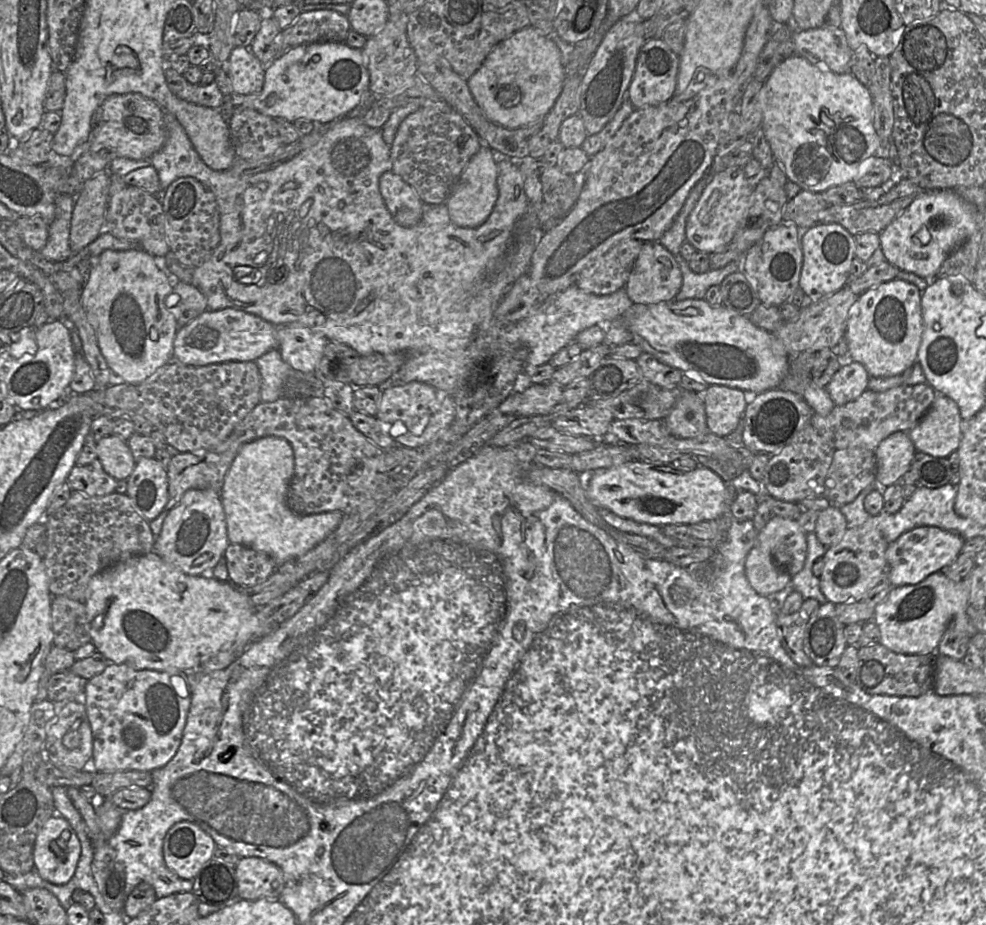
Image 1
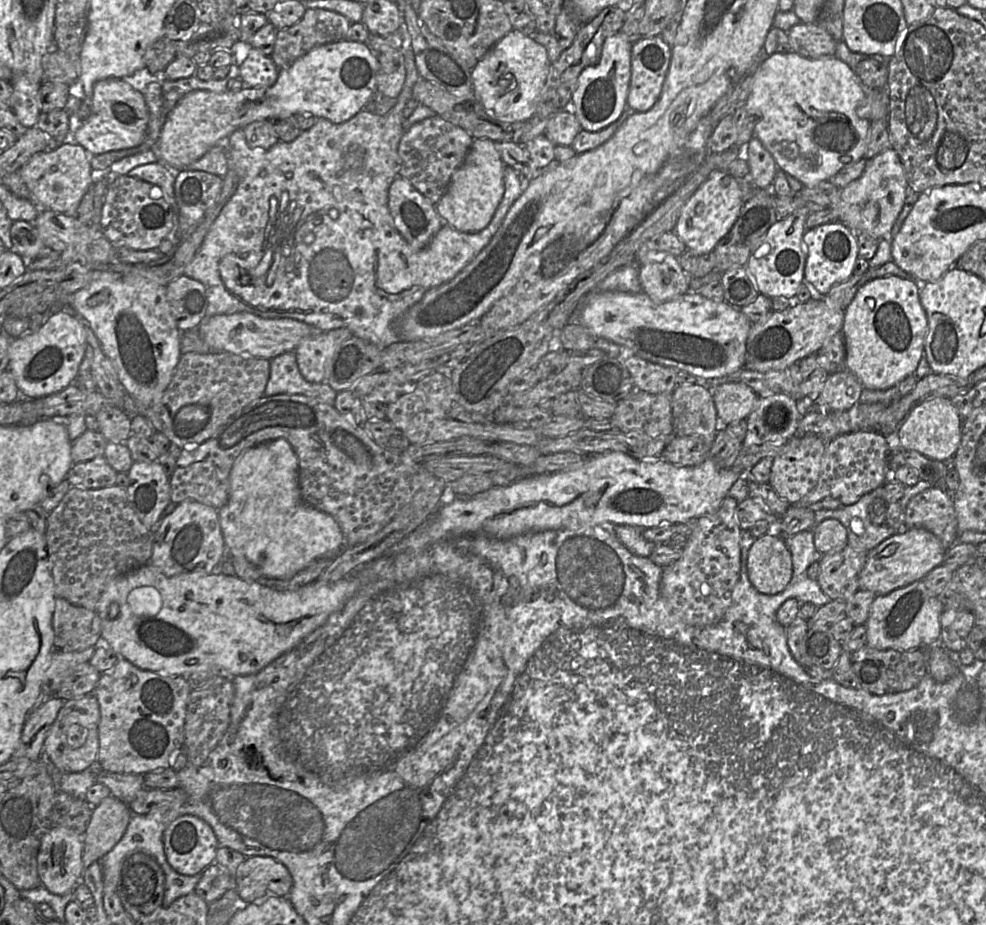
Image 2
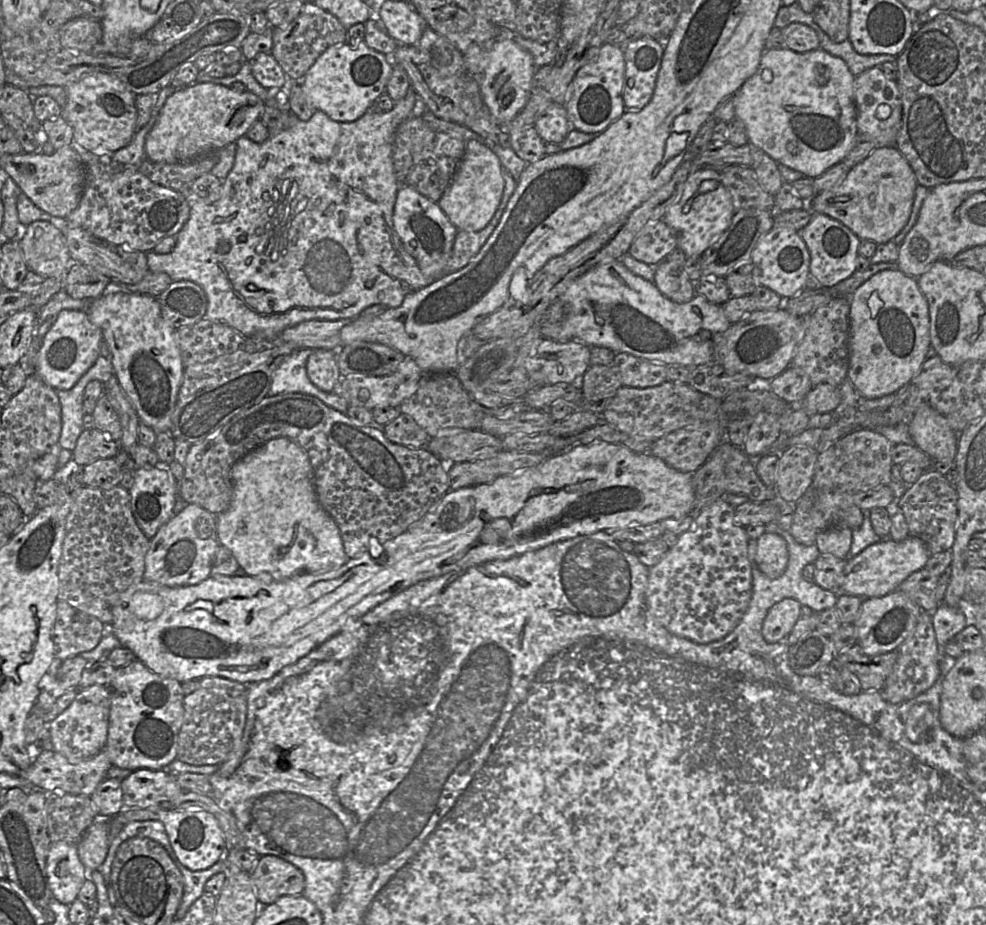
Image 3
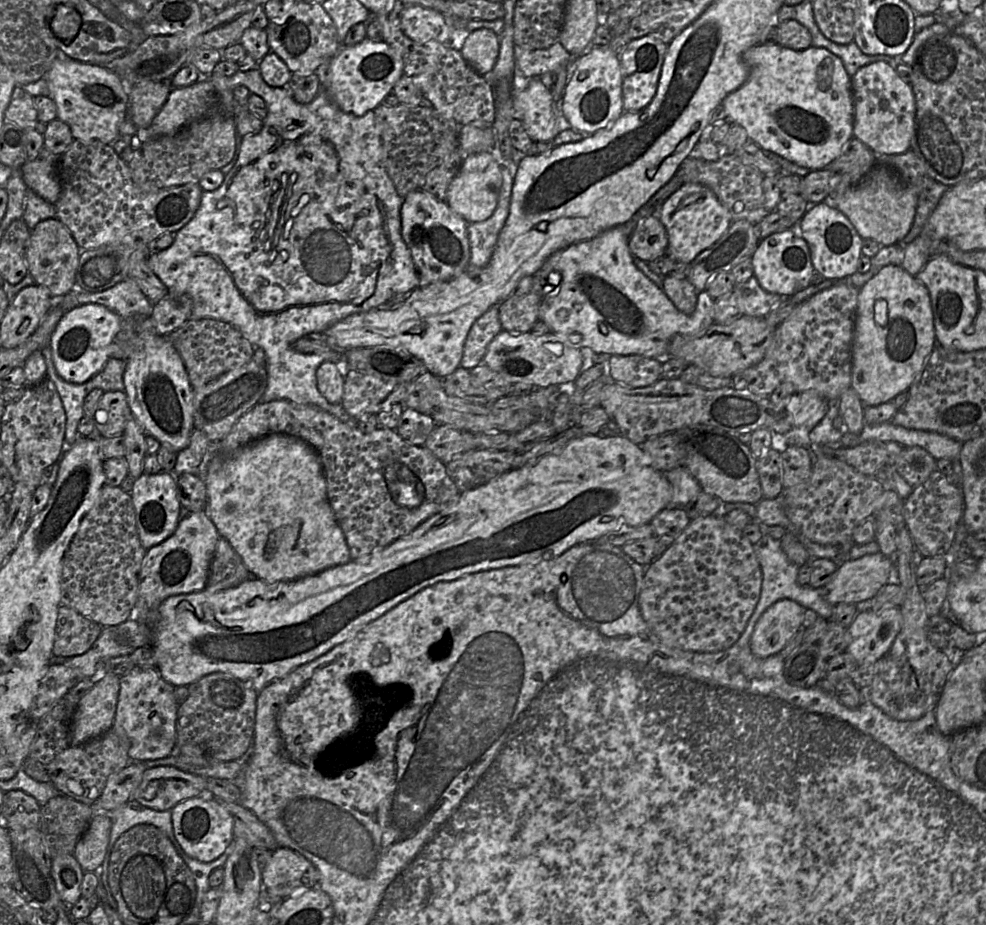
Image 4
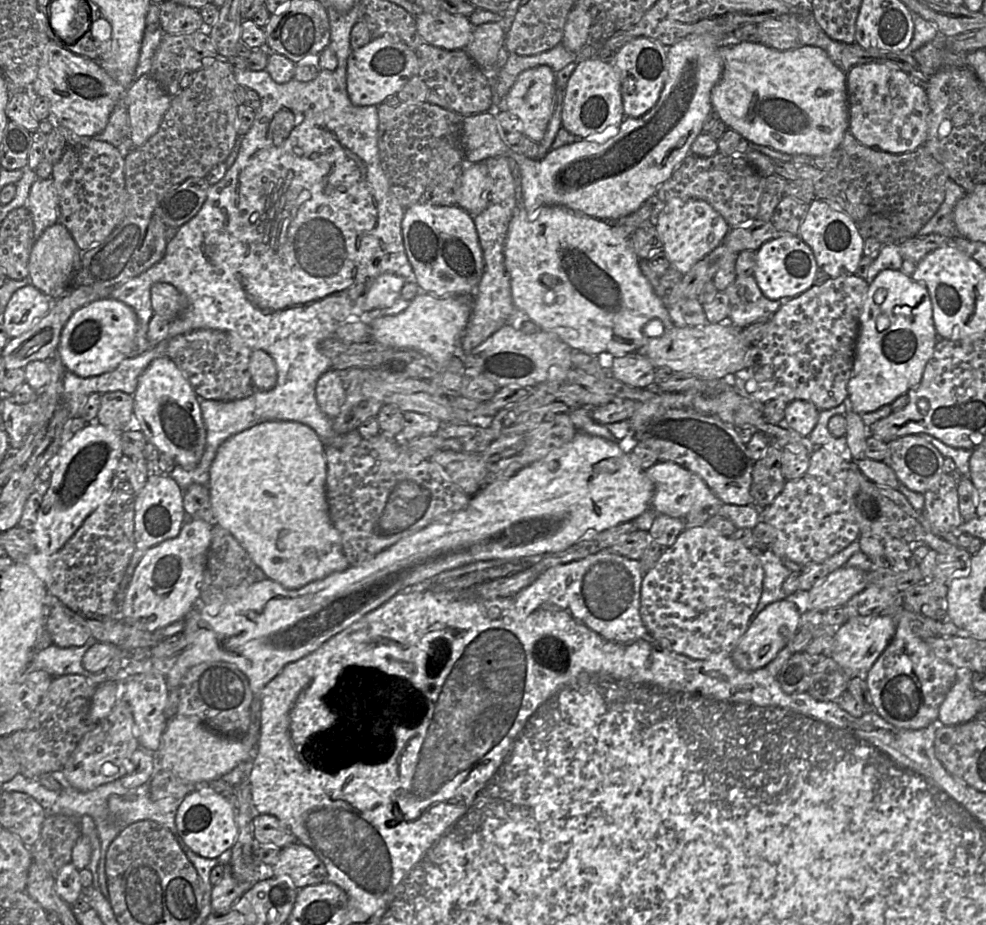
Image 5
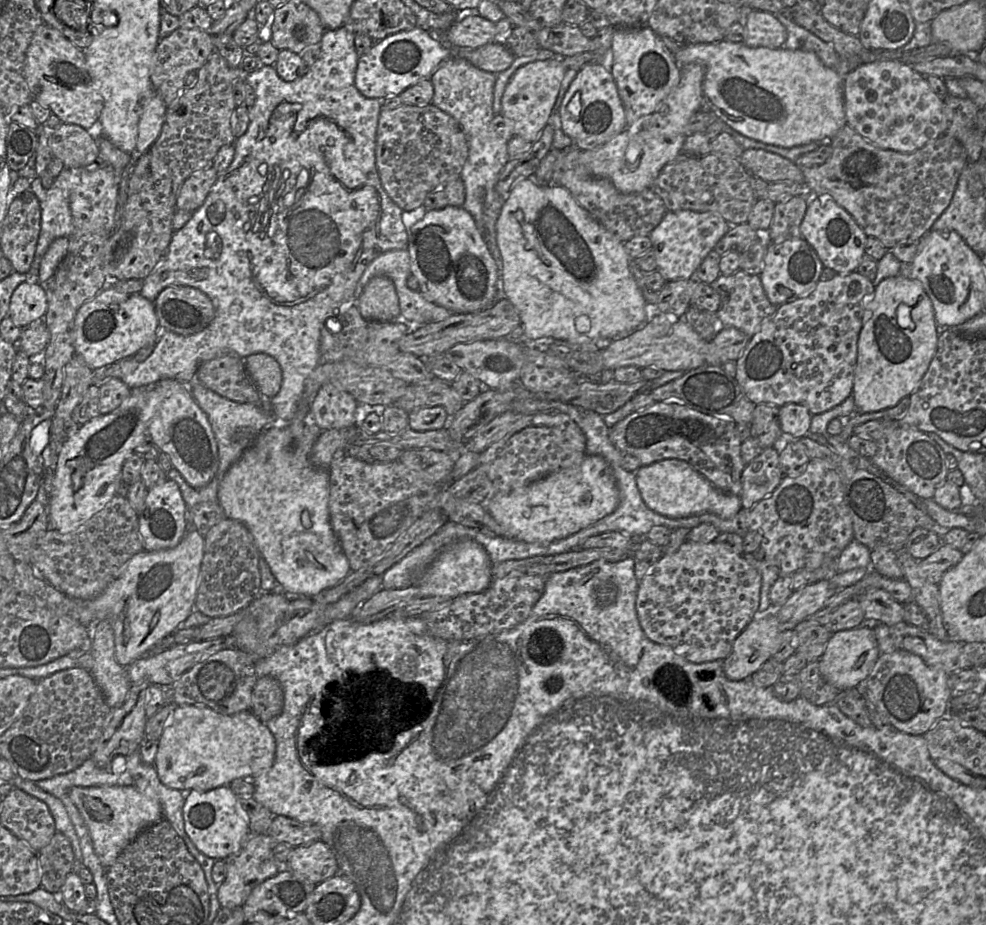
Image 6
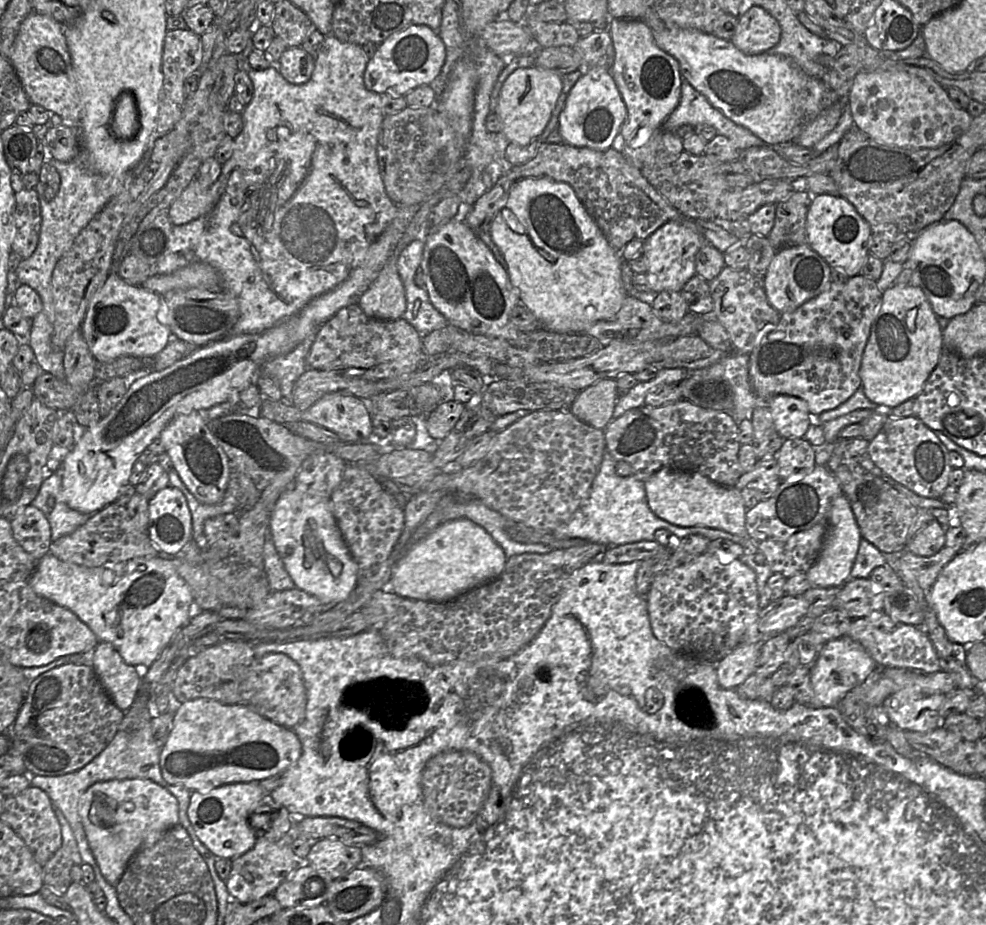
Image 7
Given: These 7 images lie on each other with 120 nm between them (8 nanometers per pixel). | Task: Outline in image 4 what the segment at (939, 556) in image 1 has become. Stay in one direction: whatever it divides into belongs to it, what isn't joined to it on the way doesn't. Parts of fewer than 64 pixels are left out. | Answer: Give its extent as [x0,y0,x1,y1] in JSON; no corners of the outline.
[816,552,896,605]

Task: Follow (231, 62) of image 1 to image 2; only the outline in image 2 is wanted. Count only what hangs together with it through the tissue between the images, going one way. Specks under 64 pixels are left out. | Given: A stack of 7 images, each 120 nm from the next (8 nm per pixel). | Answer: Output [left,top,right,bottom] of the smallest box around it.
[239,48,279,88]

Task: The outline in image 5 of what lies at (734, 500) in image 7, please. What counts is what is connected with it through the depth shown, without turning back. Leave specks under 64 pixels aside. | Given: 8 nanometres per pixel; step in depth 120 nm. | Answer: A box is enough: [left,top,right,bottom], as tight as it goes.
[645,461,723,519]

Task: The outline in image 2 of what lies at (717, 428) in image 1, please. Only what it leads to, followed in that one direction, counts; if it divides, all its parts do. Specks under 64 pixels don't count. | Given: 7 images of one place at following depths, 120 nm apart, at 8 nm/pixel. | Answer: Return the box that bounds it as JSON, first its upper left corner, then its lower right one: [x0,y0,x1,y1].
[712,382,759,424]

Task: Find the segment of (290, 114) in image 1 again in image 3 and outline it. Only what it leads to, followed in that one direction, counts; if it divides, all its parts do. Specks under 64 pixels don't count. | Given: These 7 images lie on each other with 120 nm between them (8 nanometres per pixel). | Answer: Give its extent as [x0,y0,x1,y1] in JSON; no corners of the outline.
[145,40,393,163]

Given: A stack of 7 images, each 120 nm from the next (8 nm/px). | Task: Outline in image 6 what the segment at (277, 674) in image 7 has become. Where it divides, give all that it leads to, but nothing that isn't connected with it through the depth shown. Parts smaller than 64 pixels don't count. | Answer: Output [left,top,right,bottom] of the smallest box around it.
[252,677,284,723]

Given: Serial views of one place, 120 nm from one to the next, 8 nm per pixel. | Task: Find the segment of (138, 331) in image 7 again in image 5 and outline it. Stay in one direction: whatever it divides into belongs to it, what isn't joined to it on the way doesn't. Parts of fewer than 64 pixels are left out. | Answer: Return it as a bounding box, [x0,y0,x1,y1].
[57,297,137,377]

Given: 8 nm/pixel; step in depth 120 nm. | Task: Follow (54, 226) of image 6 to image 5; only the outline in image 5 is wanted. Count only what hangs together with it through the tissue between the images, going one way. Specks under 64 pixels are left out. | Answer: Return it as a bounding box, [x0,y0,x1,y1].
[26,178,59,240]

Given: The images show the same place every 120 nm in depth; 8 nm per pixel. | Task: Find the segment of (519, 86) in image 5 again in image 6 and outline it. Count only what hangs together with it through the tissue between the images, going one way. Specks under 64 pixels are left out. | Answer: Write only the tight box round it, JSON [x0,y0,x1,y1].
[501,57,565,143]

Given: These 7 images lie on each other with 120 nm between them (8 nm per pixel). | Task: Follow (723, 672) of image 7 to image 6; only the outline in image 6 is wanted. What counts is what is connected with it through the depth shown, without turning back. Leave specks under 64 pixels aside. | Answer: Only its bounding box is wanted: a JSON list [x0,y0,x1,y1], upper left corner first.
[723,605,782,679]

